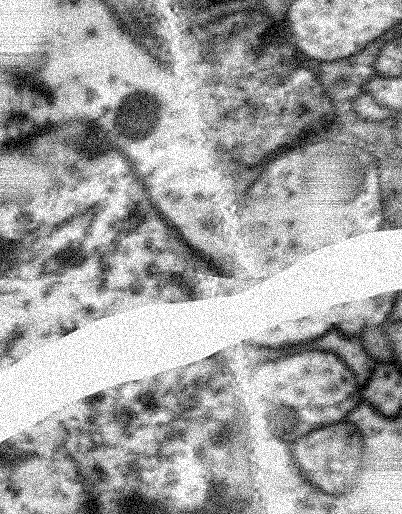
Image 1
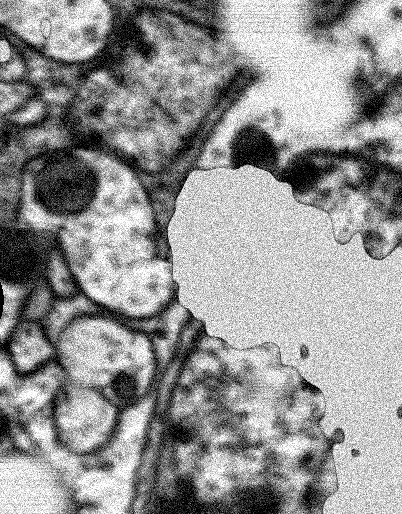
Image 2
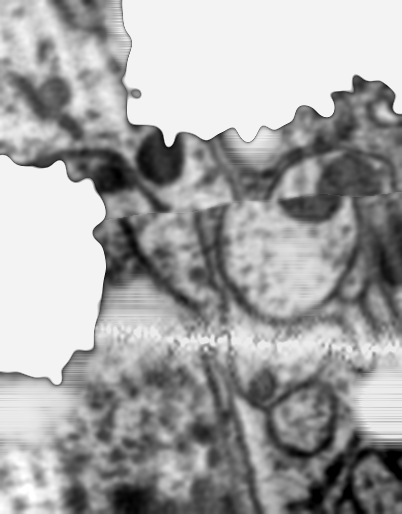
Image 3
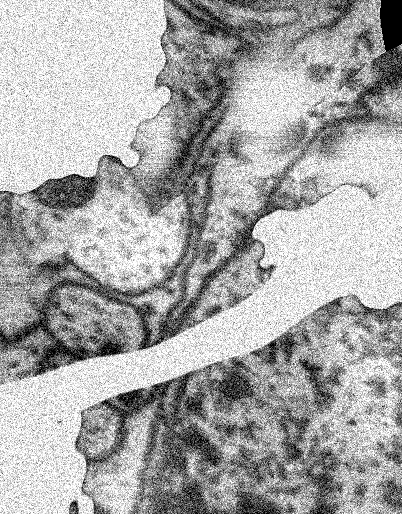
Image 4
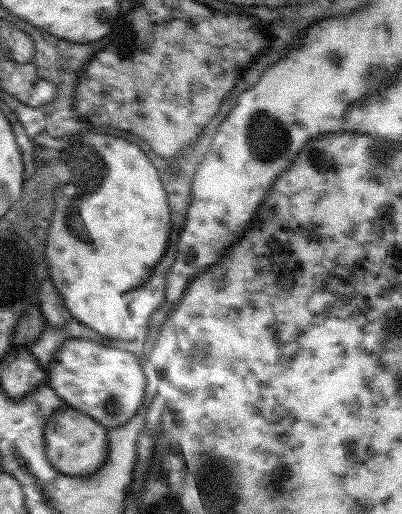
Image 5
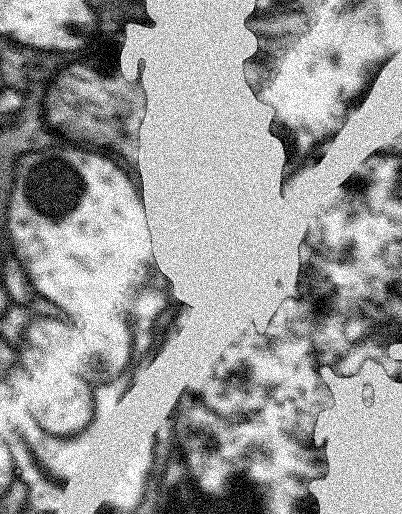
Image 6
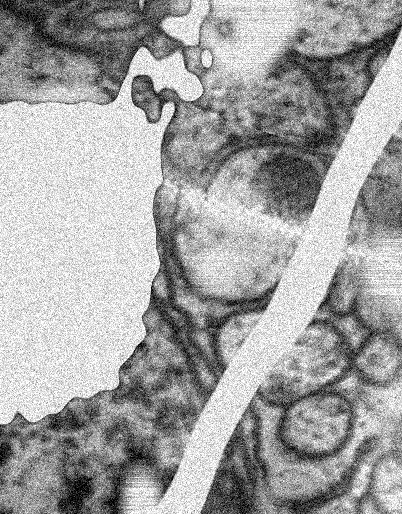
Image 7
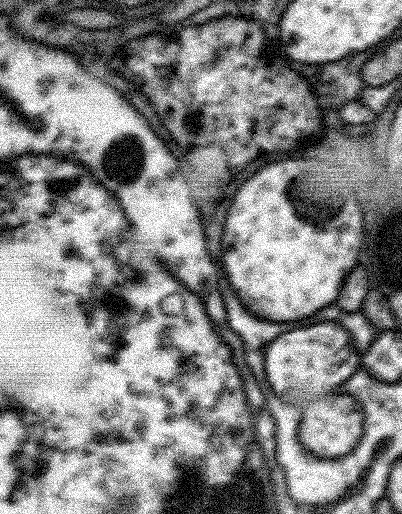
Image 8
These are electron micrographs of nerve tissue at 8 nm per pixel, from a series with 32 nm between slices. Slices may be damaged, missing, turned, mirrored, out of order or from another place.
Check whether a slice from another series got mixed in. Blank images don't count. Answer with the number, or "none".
none

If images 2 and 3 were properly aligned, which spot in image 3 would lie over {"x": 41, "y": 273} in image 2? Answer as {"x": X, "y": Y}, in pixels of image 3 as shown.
{"x": 375, "y": 272}

